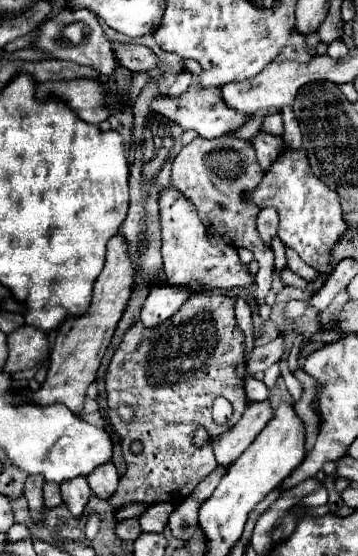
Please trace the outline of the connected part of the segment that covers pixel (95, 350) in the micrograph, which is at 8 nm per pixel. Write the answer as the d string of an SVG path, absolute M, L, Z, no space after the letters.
M115 235L107 245L107 261L101 271L101 275L95 281L93 287L93 301L89 311L83 317L67 319L61 329L57 331L57 339L51 353L51 367L47 371L45 383L29 397L23 397L31 405L53 405L63 403L67 409L75 415L81 413L83 401L87 395L87 387L95 381L97 369L101 365L101 359L111 343L111 337L115 333L115 327L125 311L125 305L129 301L131 289L133 289L133 263L127 255L127 245L121 235Z

